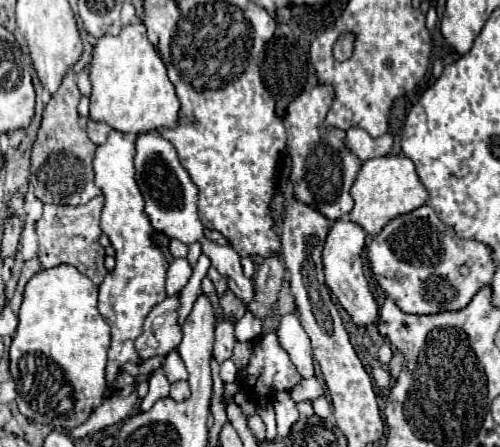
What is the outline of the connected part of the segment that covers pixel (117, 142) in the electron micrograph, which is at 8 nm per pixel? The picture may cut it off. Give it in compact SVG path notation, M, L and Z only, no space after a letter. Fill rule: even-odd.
M111 130L105 144L97 146L93 170L95 184L101 188L105 206L101 214L101 230L109 236L111 246L115 248L115 268L107 272L99 286L99 312L105 316L111 326L111 348L109 362L105 370L107 388L113 388L115 378L121 374L125 364L141 364L139 352L135 350L135 338L143 332L143 320L149 310L167 298L165 294L165 274L167 274L167 258L161 248L155 246L153 234L155 228L145 214L143 196L135 184L135 168L133 168L135 144L131 138L125 138L121 132Z

